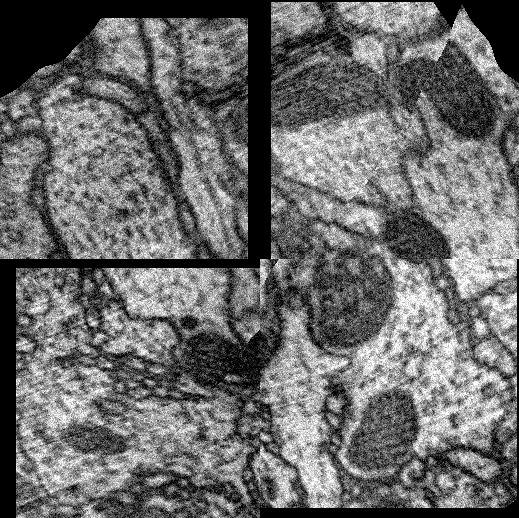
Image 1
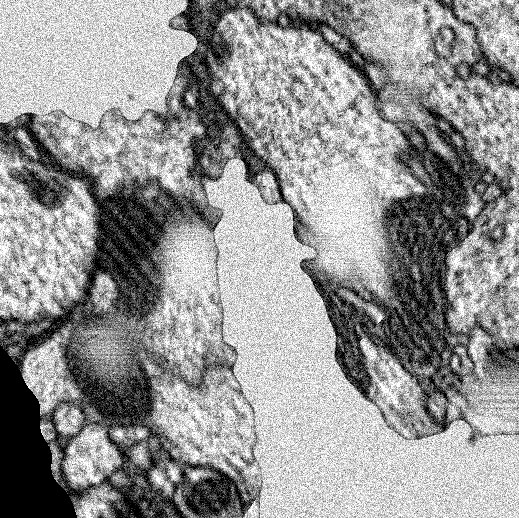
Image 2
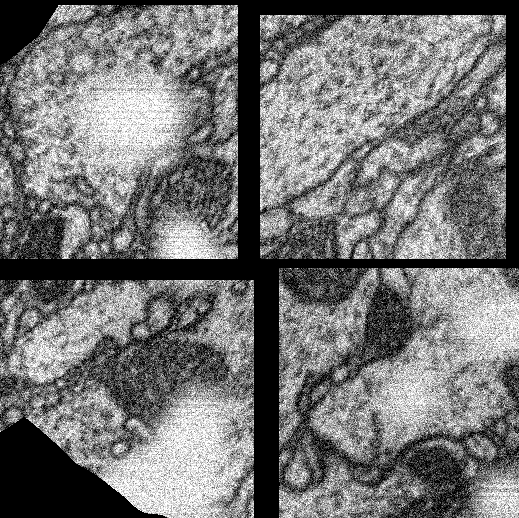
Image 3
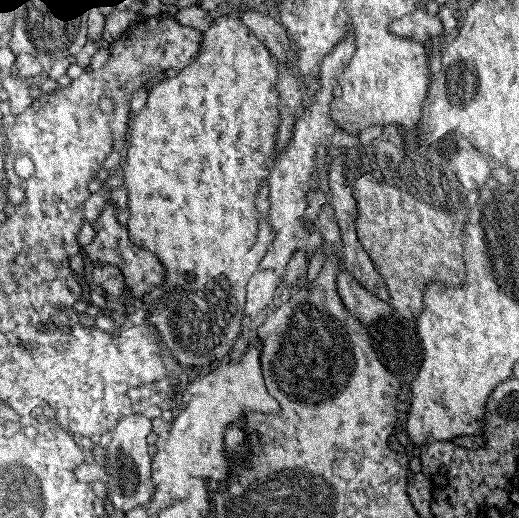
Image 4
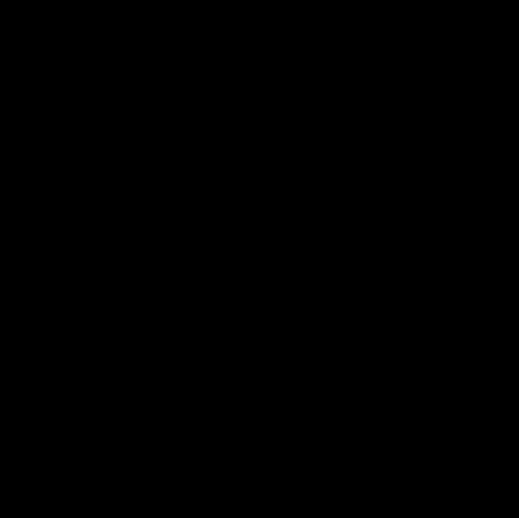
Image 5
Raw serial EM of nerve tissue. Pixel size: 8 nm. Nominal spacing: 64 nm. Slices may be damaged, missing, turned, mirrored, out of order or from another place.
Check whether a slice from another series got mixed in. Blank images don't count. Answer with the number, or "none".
none

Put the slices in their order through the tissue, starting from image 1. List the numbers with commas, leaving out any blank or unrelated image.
1, 4, 3, 2

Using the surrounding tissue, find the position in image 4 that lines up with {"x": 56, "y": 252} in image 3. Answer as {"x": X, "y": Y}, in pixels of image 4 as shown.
{"x": 135, "y": 458}

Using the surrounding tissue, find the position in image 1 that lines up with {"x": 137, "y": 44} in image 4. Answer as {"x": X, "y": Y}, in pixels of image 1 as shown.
{"x": 3, "y": 166}

